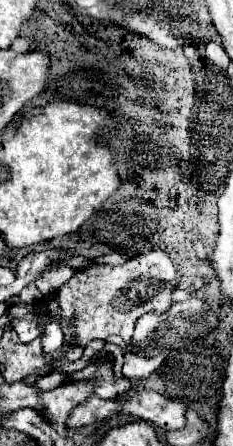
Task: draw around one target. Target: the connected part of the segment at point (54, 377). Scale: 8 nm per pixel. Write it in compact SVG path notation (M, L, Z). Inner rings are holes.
M51 372L51 374L47 374L47 378L37 380L37 386L39 388L53 388L53 386L59 386L61 382L65 382L67 378L69 378L67 372Z

